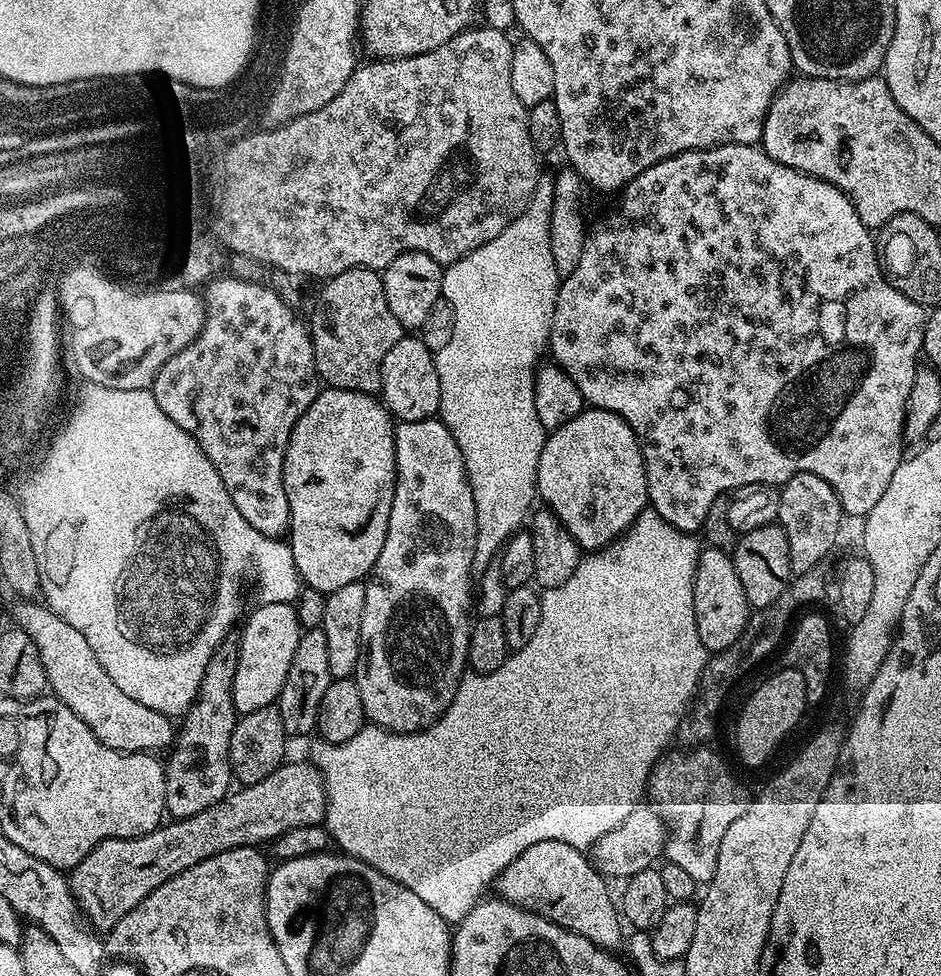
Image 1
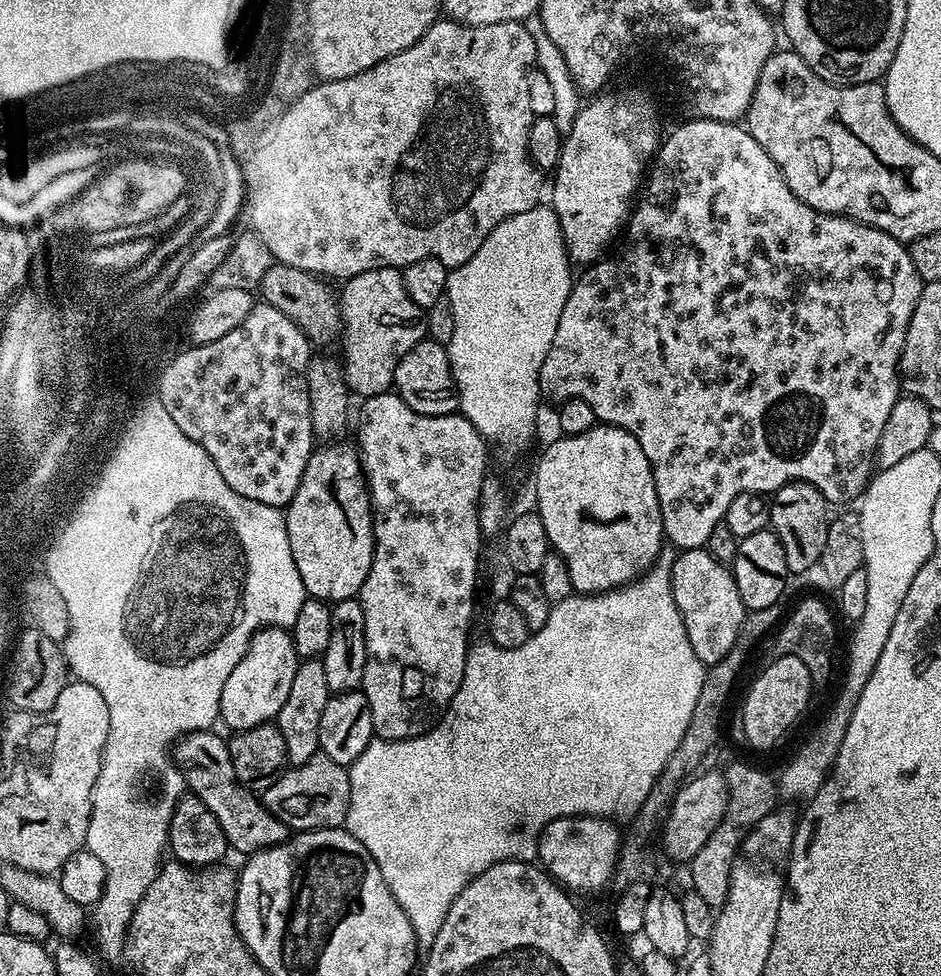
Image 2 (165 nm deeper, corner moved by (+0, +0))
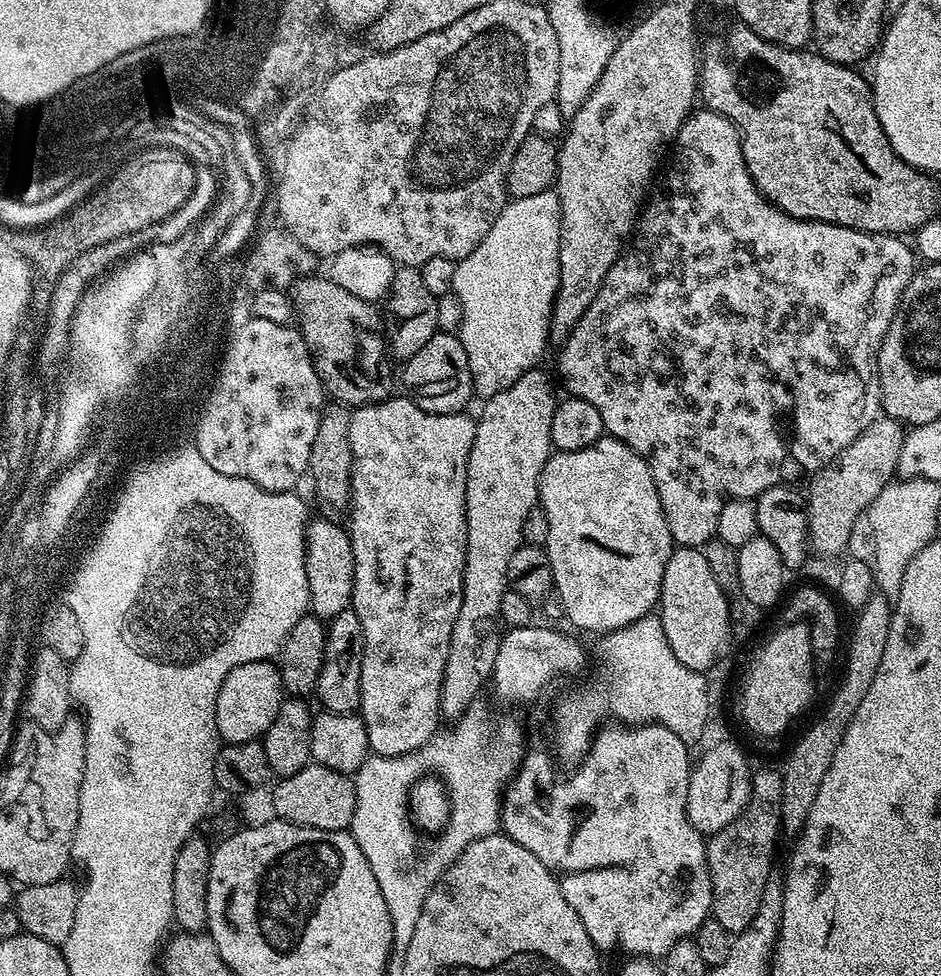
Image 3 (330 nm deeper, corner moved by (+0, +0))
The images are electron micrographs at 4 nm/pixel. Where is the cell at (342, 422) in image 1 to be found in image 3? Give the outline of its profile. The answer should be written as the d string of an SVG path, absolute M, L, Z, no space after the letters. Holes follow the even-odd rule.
M313 519L304 537L304 557L306 558L306 578L308 579L308 607L311 615L319 616L327 622L338 614L349 611L354 590L354 550L343 523L335 524L335 519Z

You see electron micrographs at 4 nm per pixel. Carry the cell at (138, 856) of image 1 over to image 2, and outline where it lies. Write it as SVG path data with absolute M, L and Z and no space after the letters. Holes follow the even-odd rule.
M317 754L310 762L289 767L275 777L271 786L263 789L262 803L292 830L341 827L350 806L348 768Z

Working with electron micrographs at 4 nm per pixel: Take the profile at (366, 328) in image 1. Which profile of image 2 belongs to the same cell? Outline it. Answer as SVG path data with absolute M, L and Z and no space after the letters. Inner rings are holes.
M379 268L363 272L343 281L342 288L344 293L342 291L339 293L338 303L342 321L342 344L344 340L344 360L342 359L344 380L357 397L377 396L393 387L394 370L400 359L419 340L428 336L428 318L425 309L420 308L418 302L414 302L414 298L410 298L410 294L406 292L401 269Z

